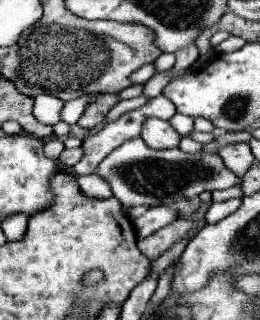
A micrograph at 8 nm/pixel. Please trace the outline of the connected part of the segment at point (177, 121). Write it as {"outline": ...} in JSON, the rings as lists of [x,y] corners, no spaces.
{"outline":[[[176,113],[176,115],[172,117],[170,125],[172,125],[180,135],[188,135],[188,133],[192,133],[192,129],[194,129],[194,119],[188,117],[188,115]]]}

